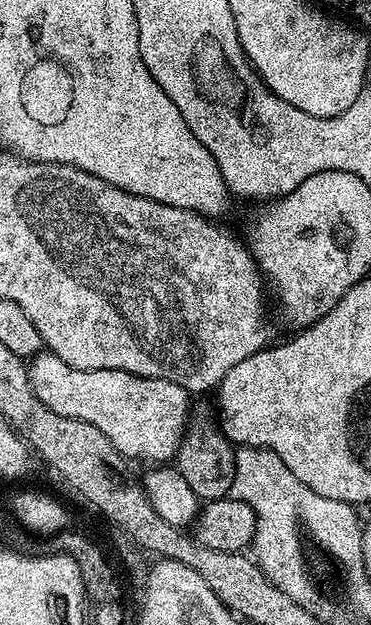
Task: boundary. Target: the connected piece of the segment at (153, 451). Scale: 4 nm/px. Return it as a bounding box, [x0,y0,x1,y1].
[28,353,192,465]

